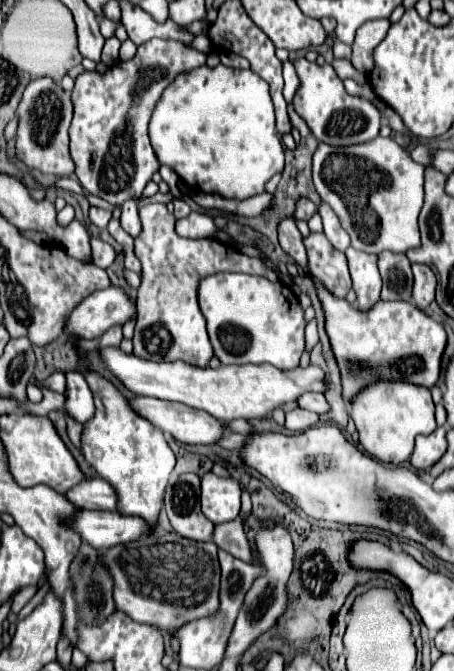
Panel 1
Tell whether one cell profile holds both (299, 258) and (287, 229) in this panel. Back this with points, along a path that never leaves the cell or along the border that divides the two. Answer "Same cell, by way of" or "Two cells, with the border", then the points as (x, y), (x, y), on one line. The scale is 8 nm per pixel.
Same cell, by way of (300, 255)

